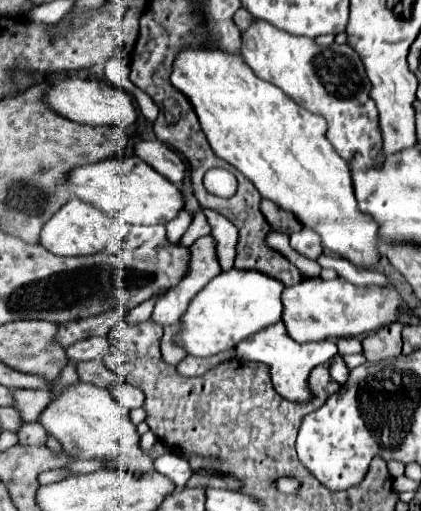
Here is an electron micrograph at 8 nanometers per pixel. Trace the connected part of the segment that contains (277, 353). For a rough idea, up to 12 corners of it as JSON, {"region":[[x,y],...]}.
{"region":[[284,323],[238,343],[240,359],[268,365],[274,389],[290,401],[310,399],[310,369],[338,347],[296,343]]}

